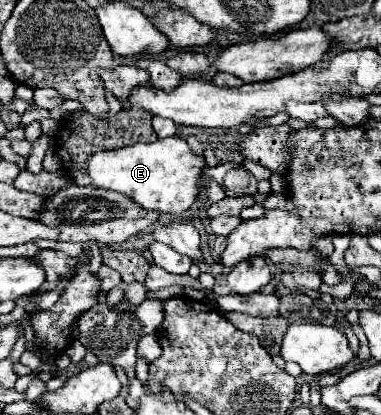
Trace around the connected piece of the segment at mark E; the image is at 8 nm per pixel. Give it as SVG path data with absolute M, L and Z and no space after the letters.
M181 137L157 139L155 143L135 143L131 147L93 153L85 163L85 173L93 187L119 191L133 199L147 211L181 215L197 199L197 187L201 169L205 167L203 157L195 157Z

